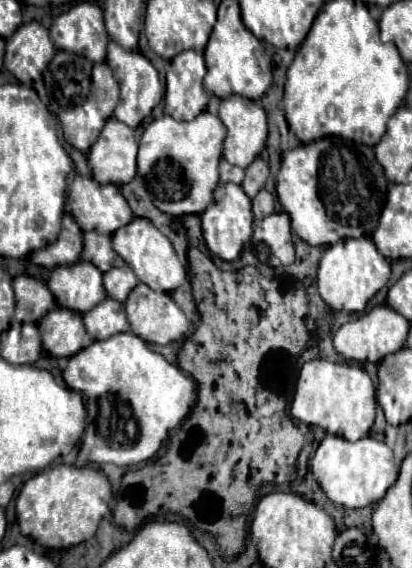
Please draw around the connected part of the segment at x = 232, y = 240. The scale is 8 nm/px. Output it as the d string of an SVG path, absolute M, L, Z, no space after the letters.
M219 183L219 187L215 189L215 201L201 215L201 221L203 221L203 237L209 251L225 261L235 261L241 255L243 245L251 239L253 233L251 199L245 195L245 191L239 185Z

